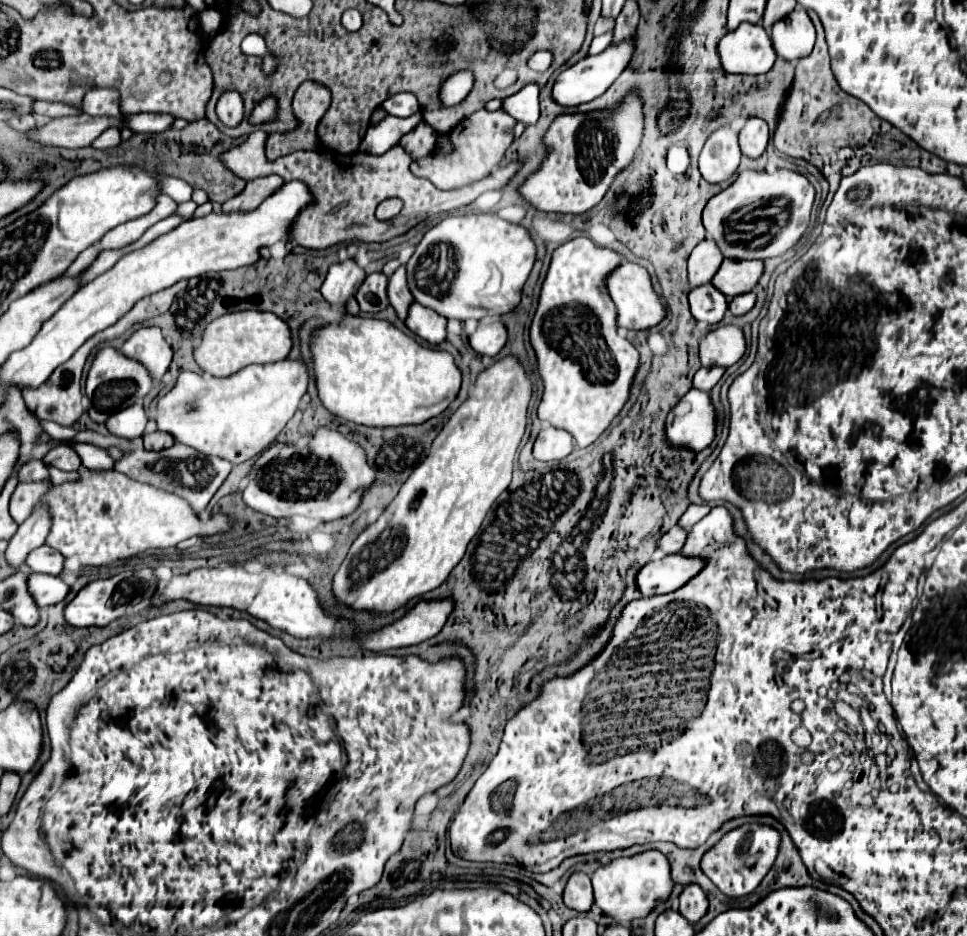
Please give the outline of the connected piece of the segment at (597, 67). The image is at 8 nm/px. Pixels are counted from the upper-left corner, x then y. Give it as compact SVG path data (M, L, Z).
M628 37L628 39L620 41L620 43L608 45L598 55L588 55L588 57L580 59L576 65L572 65L564 73L560 73L560 77L556 79L554 91L552 91L554 101L564 105L564 107L576 107L580 103L588 103L588 101L600 97L616 81L616 77L628 67L628 63L630 63L630 59L634 55L634 49L636 49L636 39Z

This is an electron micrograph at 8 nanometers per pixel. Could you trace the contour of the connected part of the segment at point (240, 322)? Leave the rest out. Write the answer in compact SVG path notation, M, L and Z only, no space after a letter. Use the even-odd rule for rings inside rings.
M254 309L232 311L216 317L210 325L206 325L200 345L194 347L194 361L204 373L222 377L232 375L234 371L252 363L274 363L286 359L290 347L290 329L278 315Z

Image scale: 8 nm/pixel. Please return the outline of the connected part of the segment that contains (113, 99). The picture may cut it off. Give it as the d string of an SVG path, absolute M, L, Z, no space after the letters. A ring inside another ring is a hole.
M90 89L84 97L82 111L88 115L118 117L118 93L114 93L114 89Z

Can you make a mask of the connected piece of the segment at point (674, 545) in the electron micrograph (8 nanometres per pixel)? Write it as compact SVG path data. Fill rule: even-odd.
M672 527L658 539L658 551L662 555L678 553L682 549L682 543L686 541L686 535L688 535L688 531L682 531L680 527Z

